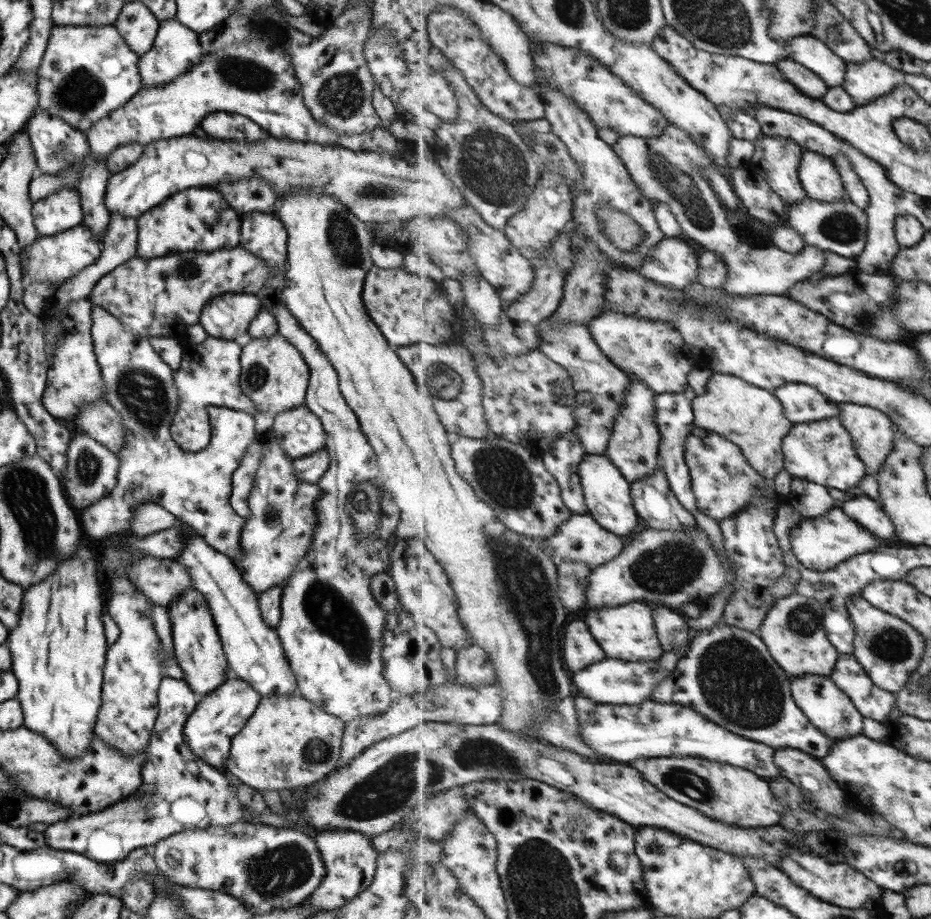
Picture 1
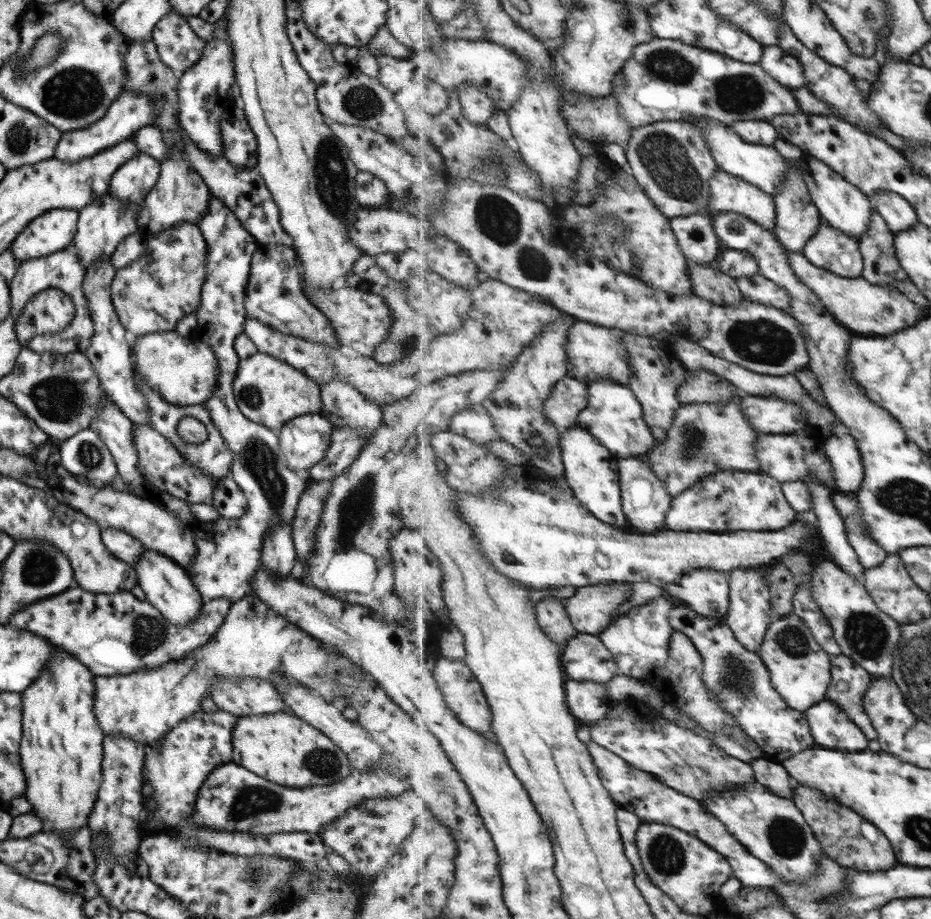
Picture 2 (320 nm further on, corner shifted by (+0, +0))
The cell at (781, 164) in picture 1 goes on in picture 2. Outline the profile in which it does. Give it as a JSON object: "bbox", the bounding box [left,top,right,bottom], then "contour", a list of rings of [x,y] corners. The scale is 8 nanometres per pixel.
{"bbox":[773,162,823,252],"contour":[[[797,162],[791,164],[791,171],[786,178],[784,186],[779,194],[776,194],[776,227],[773,231],[776,237],[784,244],[784,247],[792,252],[804,252],[805,245],[816,235],[818,228],[823,223],[820,208],[813,202],[808,184],[805,182],[802,168],[797,167]]]}

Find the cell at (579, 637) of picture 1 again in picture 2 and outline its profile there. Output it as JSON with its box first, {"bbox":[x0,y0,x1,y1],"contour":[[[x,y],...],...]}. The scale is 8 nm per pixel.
{"bbox":[564,633,621,683],"contour":[[[579,633],[568,645],[564,654],[565,672],[571,680],[608,683],[621,674],[616,656],[599,635]]]}

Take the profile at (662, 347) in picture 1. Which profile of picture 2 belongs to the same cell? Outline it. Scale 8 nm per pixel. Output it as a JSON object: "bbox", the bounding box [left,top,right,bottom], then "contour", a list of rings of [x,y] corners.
{"bbox":[568,320,632,385],"contour":[[[577,320],[568,334],[568,376],[575,377],[584,383],[589,380],[609,378],[623,385],[631,385],[632,365],[628,357],[628,348],[624,347],[621,335],[623,331],[619,329]]]}

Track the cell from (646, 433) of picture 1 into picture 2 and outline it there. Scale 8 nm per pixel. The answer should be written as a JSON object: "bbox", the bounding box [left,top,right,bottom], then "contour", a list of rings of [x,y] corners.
{"bbox":[617,455,674,535],"contour":[[[640,455],[635,458],[617,457],[617,469],[621,478],[622,505],[624,506],[624,514],[629,520],[629,528],[645,535],[658,533],[659,528],[666,525],[666,517],[674,500],[669,495],[667,487],[648,465],[650,462],[651,460],[648,460],[647,455]]]}

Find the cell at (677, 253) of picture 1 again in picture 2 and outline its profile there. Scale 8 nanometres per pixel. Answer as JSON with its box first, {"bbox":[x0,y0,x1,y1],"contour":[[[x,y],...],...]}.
{"bbox":[690,262,744,306],"contour":[[[690,262],[694,294],[721,306],[739,305],[744,300],[738,280],[719,270],[716,265],[694,264]]]}

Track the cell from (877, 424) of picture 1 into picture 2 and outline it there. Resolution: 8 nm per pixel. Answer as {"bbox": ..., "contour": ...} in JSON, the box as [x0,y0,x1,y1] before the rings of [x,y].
{"bbox":[824,420,864,494],"contour":[[[841,420],[834,424],[824,447],[832,463],[837,492],[858,494],[864,483],[863,456],[856,437]]]}

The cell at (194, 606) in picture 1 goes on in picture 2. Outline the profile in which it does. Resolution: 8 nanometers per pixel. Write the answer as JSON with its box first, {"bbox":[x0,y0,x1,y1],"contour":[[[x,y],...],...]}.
{"bbox":[133,549,203,626],"contour":[[[145,549],[143,556],[139,556],[139,560],[133,565],[133,569],[135,569],[136,585],[145,595],[144,600],[151,603],[167,623],[173,626],[185,626],[186,622],[194,619],[203,604],[203,599],[183,568],[171,562],[169,558],[161,556],[157,551]]]}

